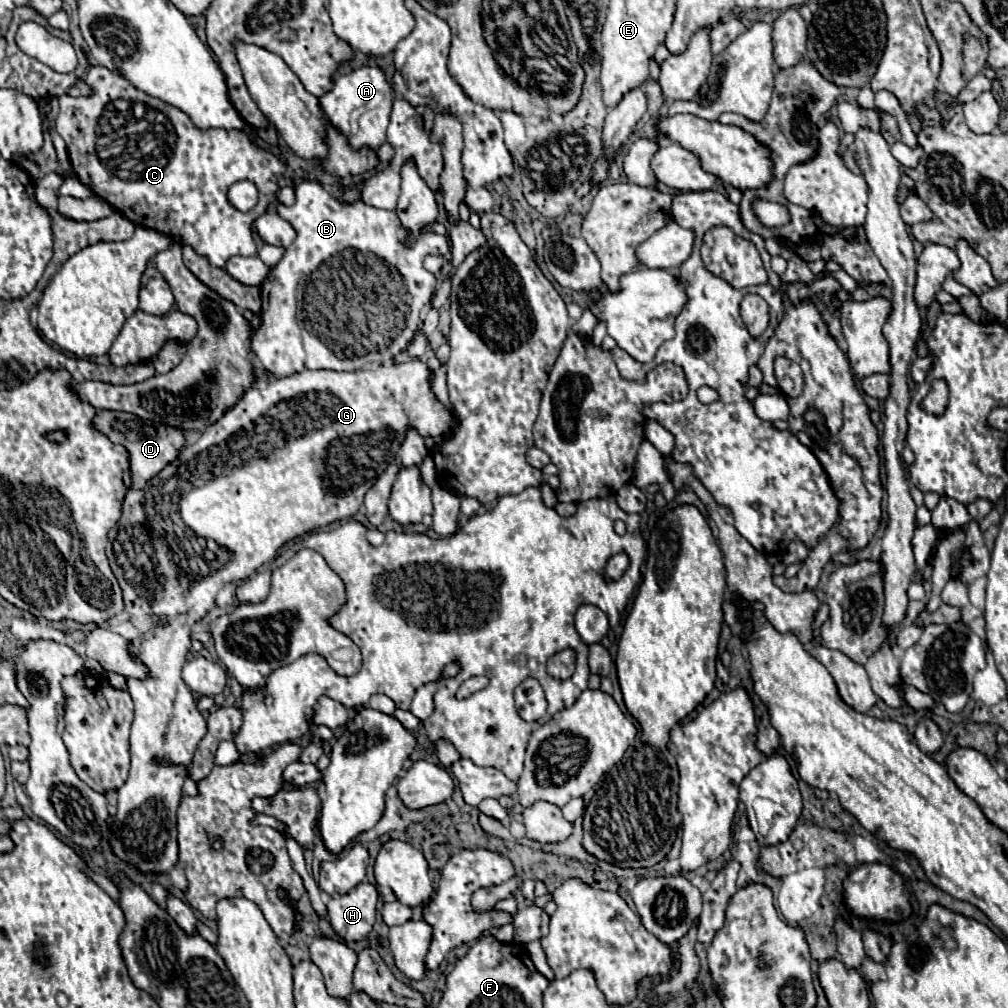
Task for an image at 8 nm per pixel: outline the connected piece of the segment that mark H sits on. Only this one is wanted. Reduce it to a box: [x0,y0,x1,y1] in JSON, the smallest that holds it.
[327,883,377,941]

